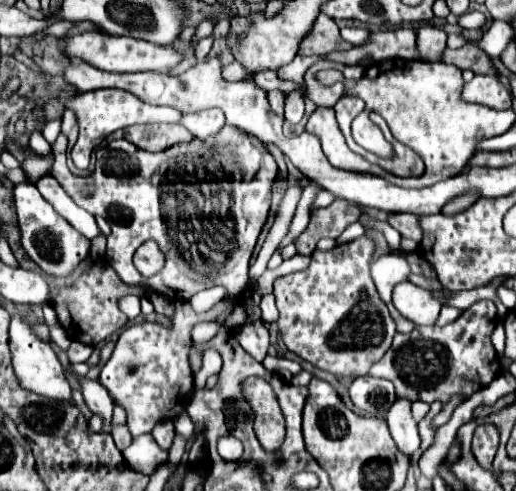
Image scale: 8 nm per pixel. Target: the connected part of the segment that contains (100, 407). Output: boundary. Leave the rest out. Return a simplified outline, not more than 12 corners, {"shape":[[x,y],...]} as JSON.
{"shape":[[65,373],[81,383],[81,393],[89,409],[105,419],[103,431],[111,431],[113,399],[99,381]]}

